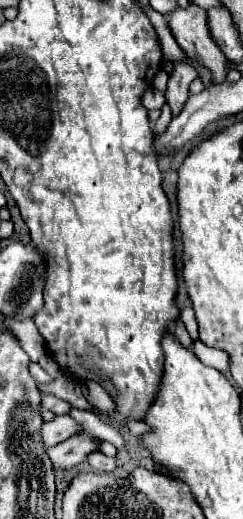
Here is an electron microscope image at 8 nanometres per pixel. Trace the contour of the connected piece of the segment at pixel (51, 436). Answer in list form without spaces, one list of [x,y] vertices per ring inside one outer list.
[[[59,415],[53,421],[43,423],[41,427],[41,443],[43,447],[53,447],[65,439],[69,439],[75,431],[81,431],[81,425],[69,415]]]

